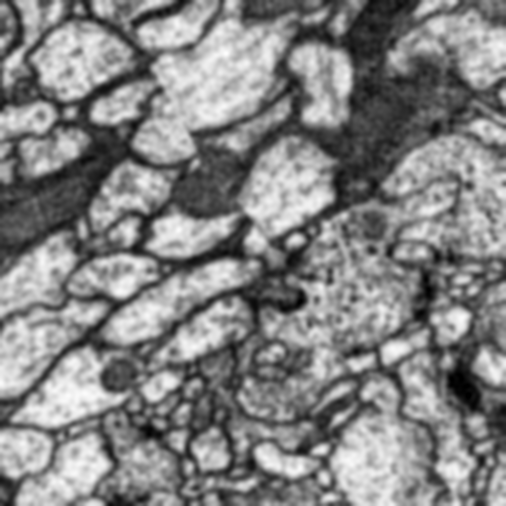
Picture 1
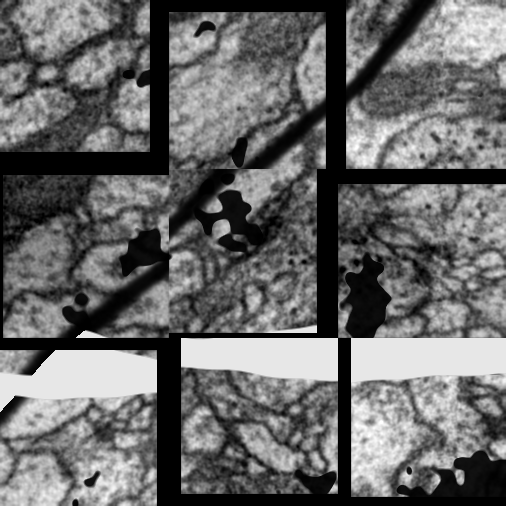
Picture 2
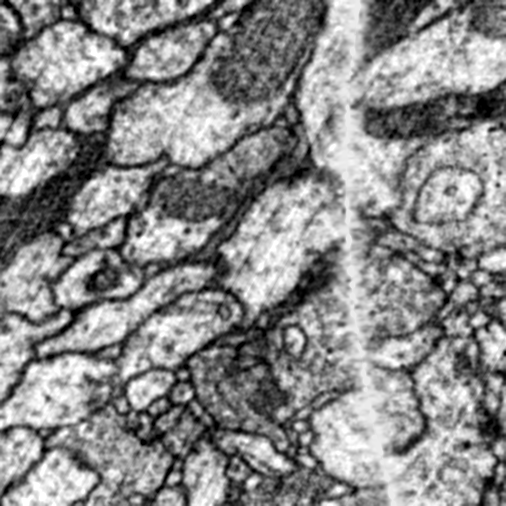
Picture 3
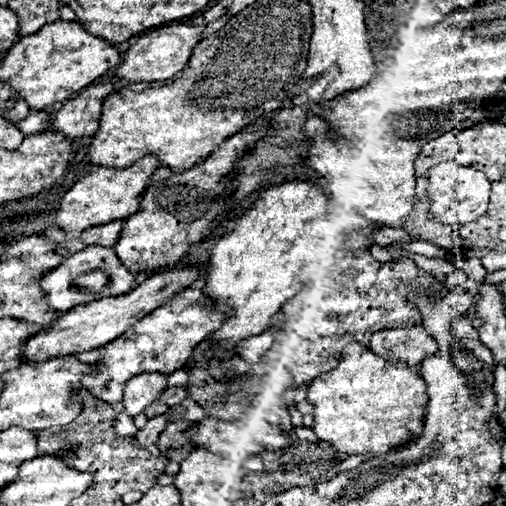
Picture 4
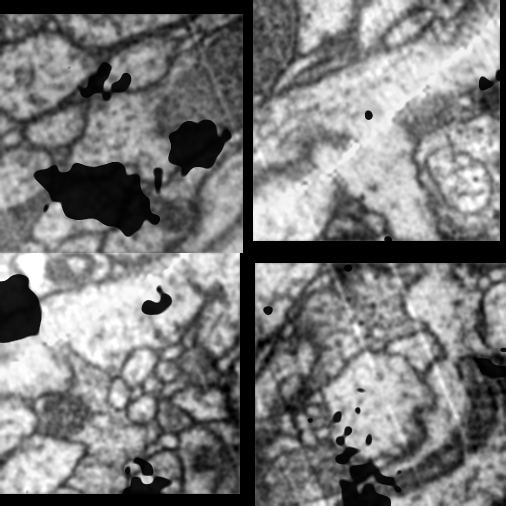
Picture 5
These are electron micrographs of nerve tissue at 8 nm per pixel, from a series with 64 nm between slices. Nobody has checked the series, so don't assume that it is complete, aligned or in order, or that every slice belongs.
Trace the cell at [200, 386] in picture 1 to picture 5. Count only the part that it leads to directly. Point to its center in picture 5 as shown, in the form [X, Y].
[168, 372]

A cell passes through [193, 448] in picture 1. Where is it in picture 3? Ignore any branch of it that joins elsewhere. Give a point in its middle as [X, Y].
[205, 470]

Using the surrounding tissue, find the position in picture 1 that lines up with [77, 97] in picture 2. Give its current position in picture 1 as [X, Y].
[92, 139]

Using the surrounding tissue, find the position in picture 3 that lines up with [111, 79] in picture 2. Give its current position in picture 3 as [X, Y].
[115, 118]

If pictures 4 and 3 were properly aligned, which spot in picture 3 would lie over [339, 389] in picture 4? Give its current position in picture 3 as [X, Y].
[337, 411]

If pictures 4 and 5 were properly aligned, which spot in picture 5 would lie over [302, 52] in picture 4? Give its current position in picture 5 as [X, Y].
[290, 35]

